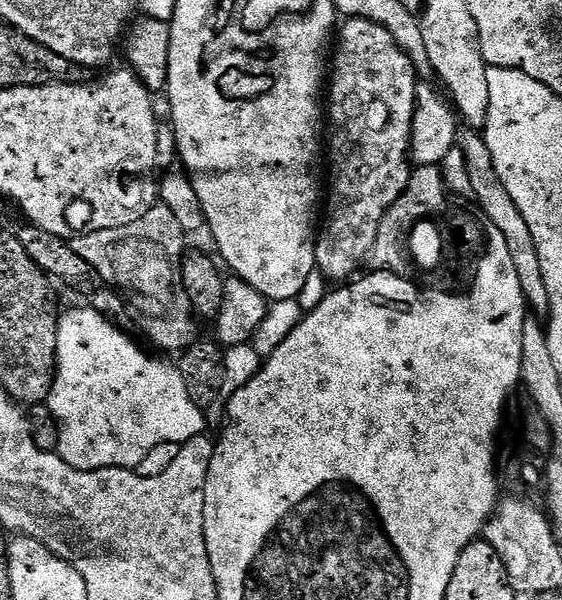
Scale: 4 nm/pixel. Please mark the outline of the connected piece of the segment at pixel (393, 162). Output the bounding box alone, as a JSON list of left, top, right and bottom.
[315,18,419,281]

